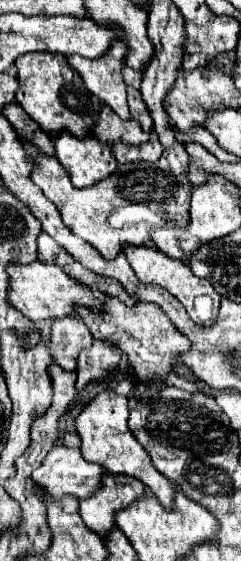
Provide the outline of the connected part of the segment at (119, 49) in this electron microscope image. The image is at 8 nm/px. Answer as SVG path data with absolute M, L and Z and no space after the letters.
M117 43L101 59L83 59L79 55L67 57L71 67L83 77L87 89L91 89L93 95L97 95L123 119L131 119L127 105L127 85L121 75L127 51L127 45Z

